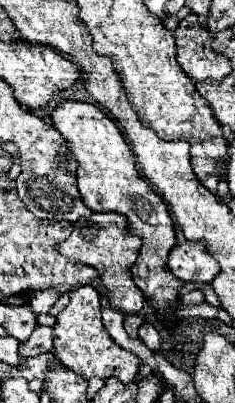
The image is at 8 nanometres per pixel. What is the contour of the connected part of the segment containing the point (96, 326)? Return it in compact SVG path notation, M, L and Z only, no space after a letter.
M81 286L73 290L67 308L61 314L57 314L53 330L55 330L53 354L59 358L61 364L65 364L75 374L83 376L85 380L93 376L99 376L103 380L117 376L125 384L135 380L141 360L133 352L117 346L109 332L105 330L101 320L101 296L93 286Z

